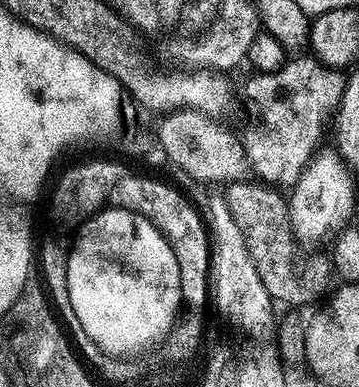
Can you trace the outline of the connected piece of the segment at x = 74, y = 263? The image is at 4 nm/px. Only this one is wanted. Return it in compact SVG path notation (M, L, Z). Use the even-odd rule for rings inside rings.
M111 206L110 208L104 208L96 212L96 214L91 215L90 218L86 219L78 227L77 233L74 235L73 241L69 246L69 253L67 256L67 283L69 284L69 304L73 304L73 312L77 312L77 320L81 320L81 328L85 328L86 335L91 338L91 340L95 341L96 344L100 347L100 349L108 355L114 356L123 356L128 353L132 349L133 344L145 344L151 341L151 338L155 334L159 334L160 330L163 330L164 327L167 327L167 323L172 323L171 314L172 311L175 310L175 304L178 302L179 290L176 290L176 286L178 285L178 274L176 273L175 260L172 258L171 251L167 249L167 246L163 245L162 238L159 238L159 235L156 233L155 225L148 220L145 216L141 216L137 212L129 212L128 210L122 210L121 208L117 208L116 206Z

